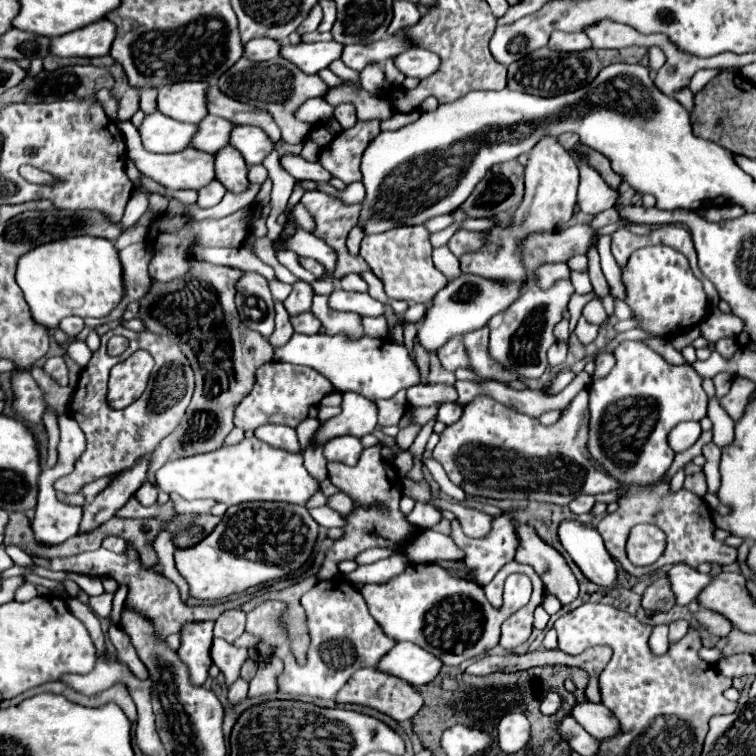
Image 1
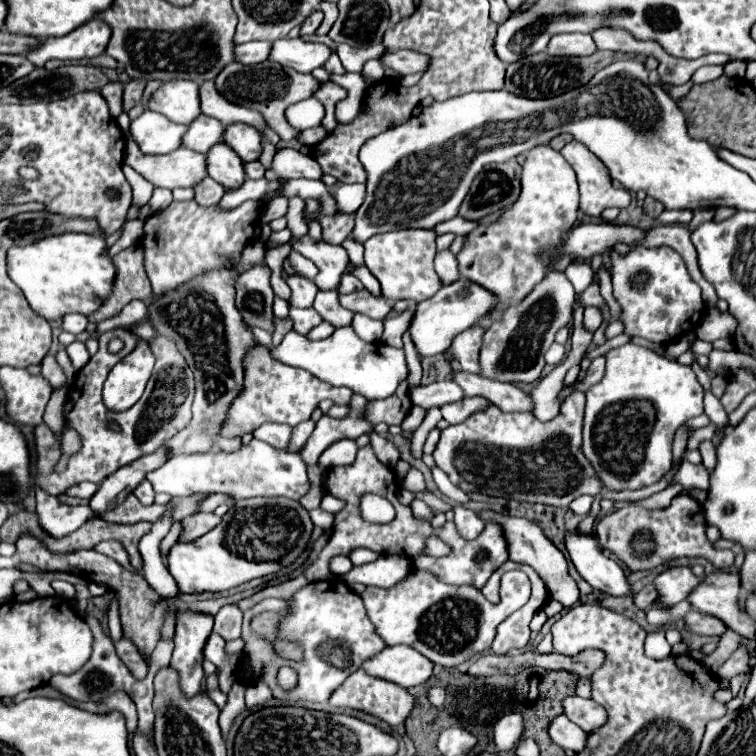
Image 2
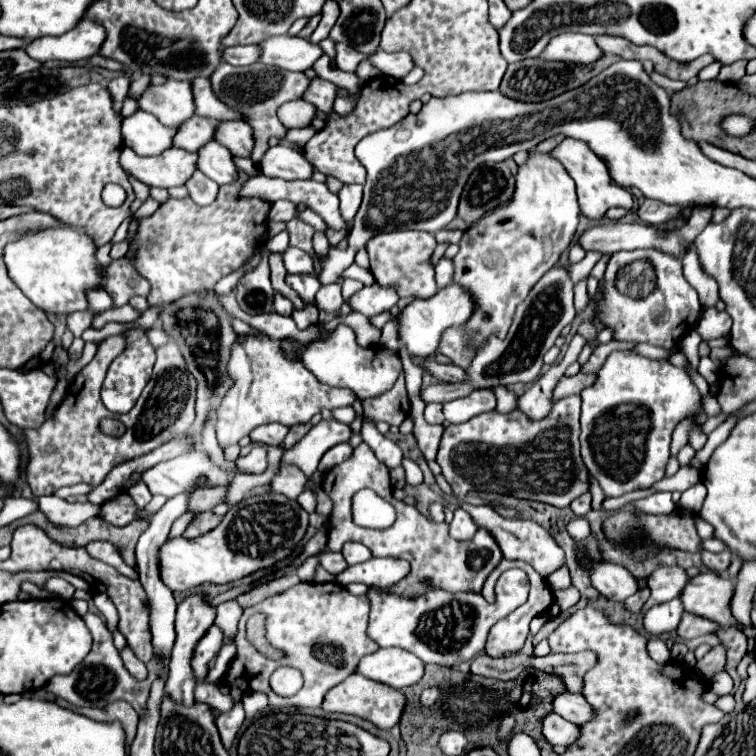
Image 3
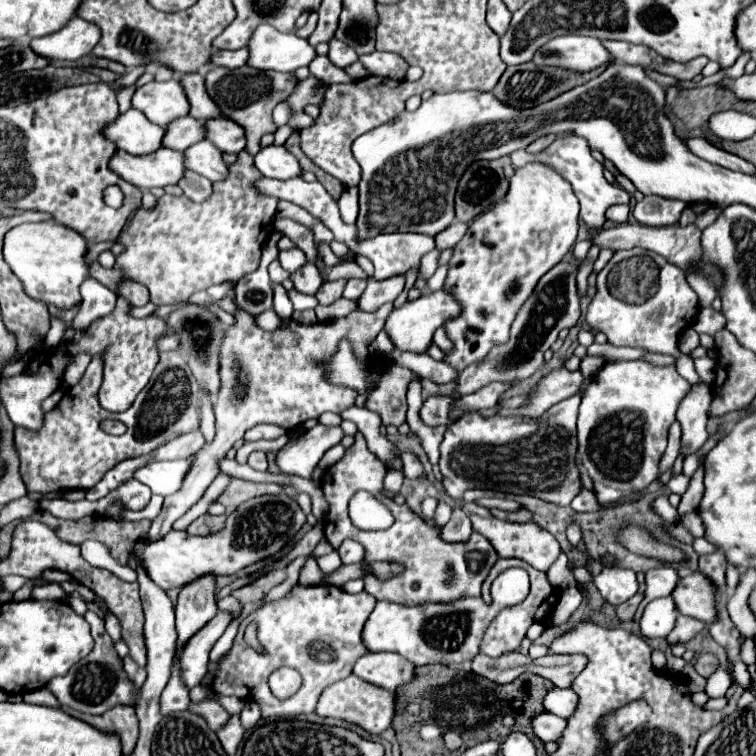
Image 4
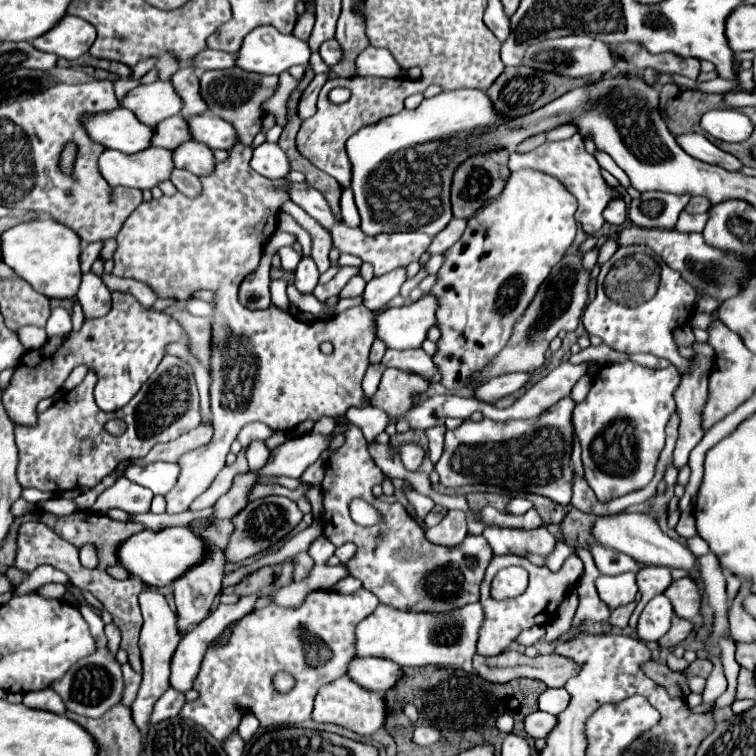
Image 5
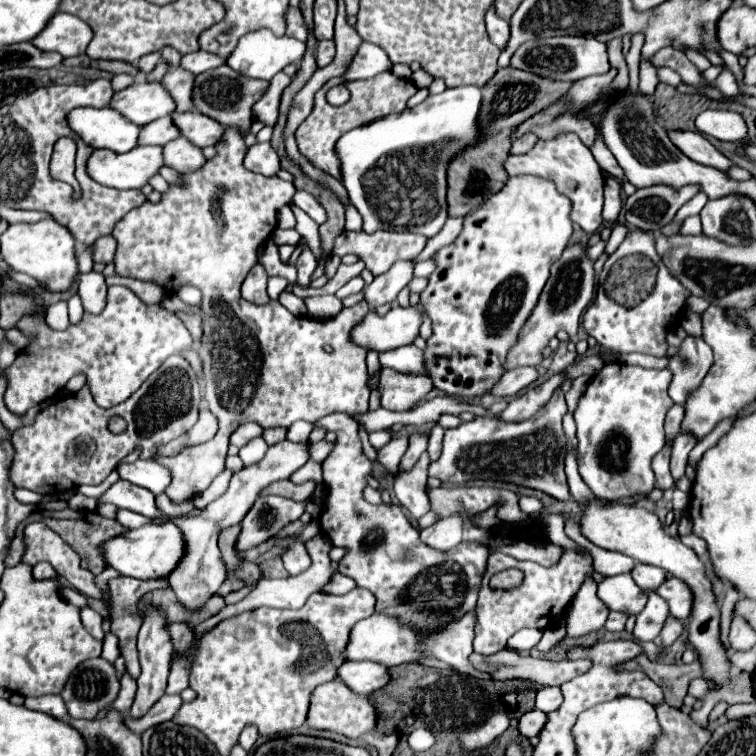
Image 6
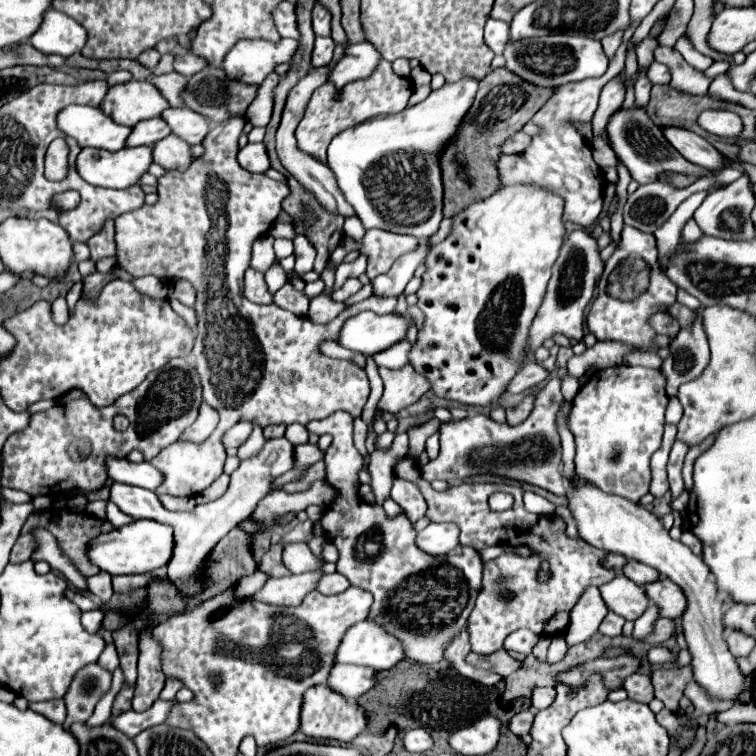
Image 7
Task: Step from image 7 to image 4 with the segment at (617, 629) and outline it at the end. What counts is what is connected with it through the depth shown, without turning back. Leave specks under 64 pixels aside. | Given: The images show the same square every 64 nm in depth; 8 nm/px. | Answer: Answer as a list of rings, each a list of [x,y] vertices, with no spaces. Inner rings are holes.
[[[638,592],[636,596],[632,596],[632,600],[626,600],[624,604],[616,606],[616,616],[618,616],[618,620],[620,620],[620,622],[632,620],[632,616],[634,616],[634,612],[636,612],[640,600],[642,600],[642,592]]]

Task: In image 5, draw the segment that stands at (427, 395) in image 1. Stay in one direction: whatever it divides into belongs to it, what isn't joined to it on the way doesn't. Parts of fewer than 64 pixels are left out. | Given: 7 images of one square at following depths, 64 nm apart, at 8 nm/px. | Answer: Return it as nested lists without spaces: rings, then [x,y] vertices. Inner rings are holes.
[[[564,254],[564,258],[552,268],[548,280],[544,280],[544,284],[536,292],[536,298],[532,300],[524,316],[518,320],[512,340],[508,342],[504,352],[500,352],[500,356],[496,356],[496,360],[488,368],[484,368],[484,372],[480,372],[476,380],[486,382],[488,378],[500,376],[504,372],[534,372],[536,368],[540,368],[544,364],[544,354],[556,334],[560,330],[576,330],[588,302],[588,286],[590,270],[582,266],[582,254]]]

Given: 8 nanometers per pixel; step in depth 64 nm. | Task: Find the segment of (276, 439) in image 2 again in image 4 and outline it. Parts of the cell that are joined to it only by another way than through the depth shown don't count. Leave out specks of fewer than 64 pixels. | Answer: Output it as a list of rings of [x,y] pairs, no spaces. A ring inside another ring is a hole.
[[[258,424],[254,428],[250,428],[244,434],[244,442],[254,442],[254,440],[272,440],[282,436],[284,430],[280,426],[272,426],[272,424]]]

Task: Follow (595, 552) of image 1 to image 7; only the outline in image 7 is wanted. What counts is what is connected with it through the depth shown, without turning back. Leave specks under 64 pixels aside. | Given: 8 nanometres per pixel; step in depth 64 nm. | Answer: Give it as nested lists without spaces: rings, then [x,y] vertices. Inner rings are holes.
[[[618,574],[614,580],[600,586],[600,592],[608,610],[626,620],[638,620],[650,606],[644,588],[632,584],[632,580],[628,580],[624,574]]]

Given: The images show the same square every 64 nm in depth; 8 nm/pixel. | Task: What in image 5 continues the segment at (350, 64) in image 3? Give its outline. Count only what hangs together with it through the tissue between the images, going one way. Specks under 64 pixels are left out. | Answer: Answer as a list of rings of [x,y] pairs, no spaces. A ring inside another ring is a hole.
[[[326,40],[326,42],[322,42],[322,46],[320,46],[320,56],[322,56],[322,60],[324,60],[328,66],[336,64],[336,62],[340,60],[340,56],[342,56],[338,42],[336,42],[336,40]]]

